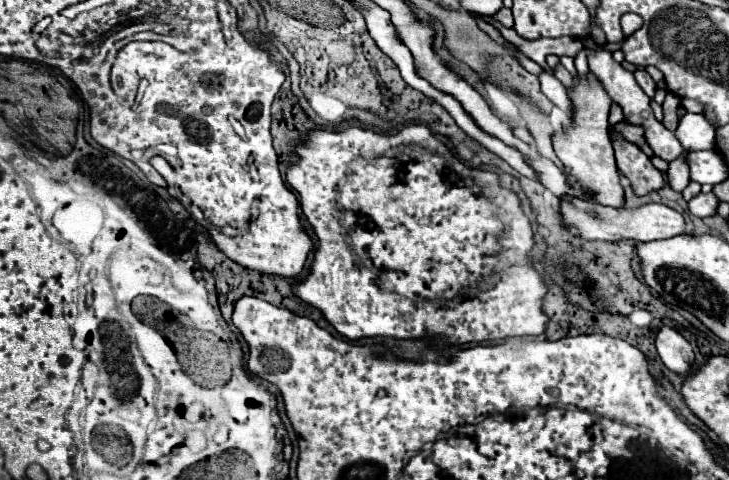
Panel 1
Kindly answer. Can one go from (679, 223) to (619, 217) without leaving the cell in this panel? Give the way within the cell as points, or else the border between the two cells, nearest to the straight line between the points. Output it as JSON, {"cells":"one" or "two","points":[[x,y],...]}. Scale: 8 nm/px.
{"cells":"one","points":[[649,221]]}

